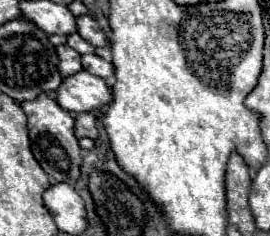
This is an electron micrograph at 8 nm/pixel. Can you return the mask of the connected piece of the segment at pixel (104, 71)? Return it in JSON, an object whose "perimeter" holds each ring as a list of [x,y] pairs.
{"perimeter":[[[84,55],[82,57],[82,67],[92,73],[92,75],[98,75],[102,79],[110,79],[114,77],[114,65],[108,63],[106,59],[98,57],[98,55]]]}

